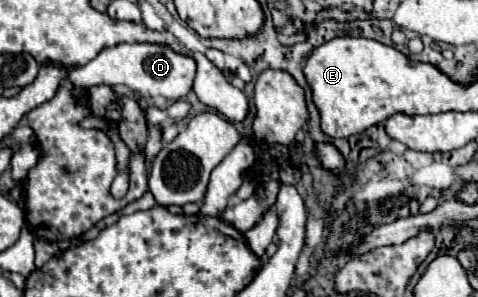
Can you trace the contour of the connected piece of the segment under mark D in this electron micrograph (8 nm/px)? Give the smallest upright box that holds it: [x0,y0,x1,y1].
[68,43,196,101]

